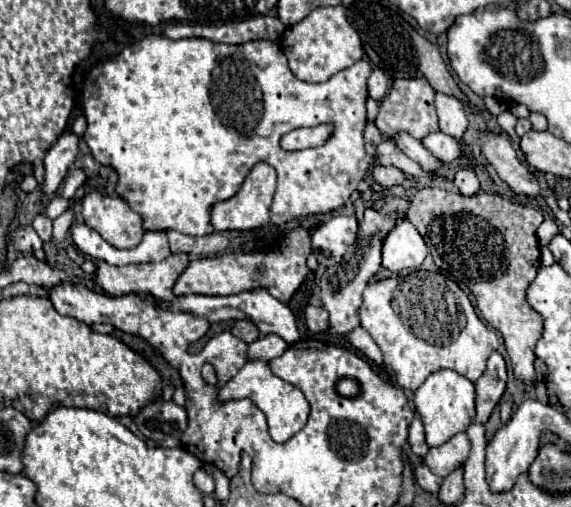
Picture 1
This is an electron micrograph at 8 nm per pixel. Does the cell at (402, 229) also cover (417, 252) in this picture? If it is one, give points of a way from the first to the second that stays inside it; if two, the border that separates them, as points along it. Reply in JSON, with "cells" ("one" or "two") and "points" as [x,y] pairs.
{"cells":"one","points":[[405,241]]}

